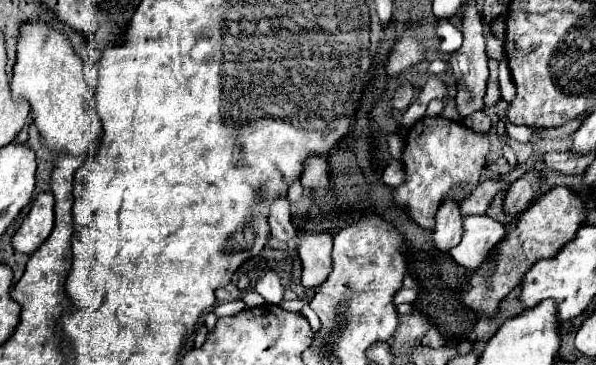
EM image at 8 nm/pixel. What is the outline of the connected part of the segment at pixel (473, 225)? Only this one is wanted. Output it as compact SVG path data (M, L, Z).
M467 216L463 220L463 240L451 250L457 264L475 270L491 252L491 248L503 240L505 226L489 216Z

